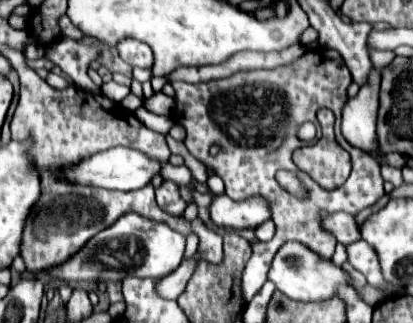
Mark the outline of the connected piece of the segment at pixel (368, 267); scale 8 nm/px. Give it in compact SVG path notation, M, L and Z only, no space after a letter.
M362 239L356 243L350 243L348 245L348 261L354 269L364 273L366 281L372 287L378 287L378 289L386 287L386 281L382 277L380 265L378 265L378 255L374 253L374 247L370 243L366 243Z

